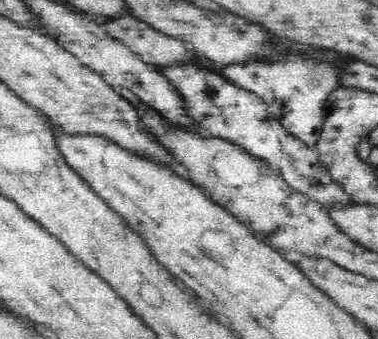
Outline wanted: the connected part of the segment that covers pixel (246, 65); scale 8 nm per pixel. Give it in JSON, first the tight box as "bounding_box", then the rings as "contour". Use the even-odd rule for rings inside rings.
{"bounding_box":[221,35,359,147],"contour":[[[282,35],[270,36],[279,48],[276,58],[251,57],[225,66],[221,74],[235,86],[257,94],[269,108],[270,114],[287,132],[309,147],[316,146],[322,137],[327,115],[327,104],[332,95],[344,87],[341,74],[359,59],[355,55],[322,46],[297,42]]]}

